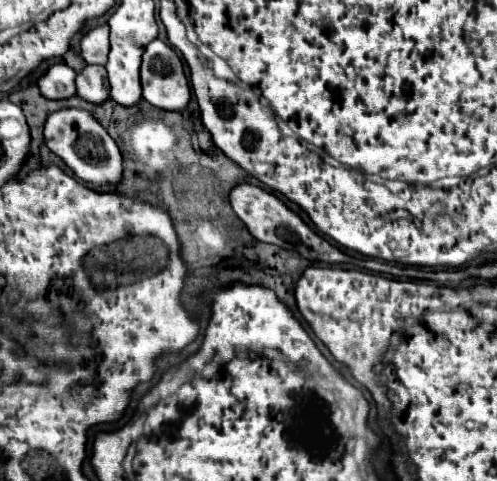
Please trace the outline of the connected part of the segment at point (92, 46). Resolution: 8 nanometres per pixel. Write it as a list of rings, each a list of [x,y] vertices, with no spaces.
[[[104,24],[104,26],[92,28],[90,32],[86,32],[82,36],[80,48],[82,48],[82,58],[88,64],[100,64],[100,66],[104,66],[106,58],[108,58],[108,50],[110,50],[108,26]]]

